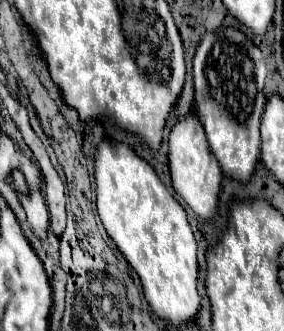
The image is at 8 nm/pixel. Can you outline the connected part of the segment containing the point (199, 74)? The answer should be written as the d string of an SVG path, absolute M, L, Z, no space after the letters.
M231 27L205 33L193 57L195 113L221 171L239 183L251 179L259 161L259 121L267 101L263 93L265 73L261 51L239 29Z

